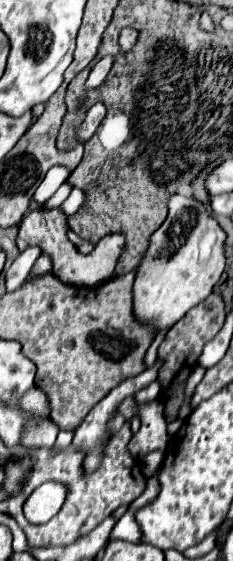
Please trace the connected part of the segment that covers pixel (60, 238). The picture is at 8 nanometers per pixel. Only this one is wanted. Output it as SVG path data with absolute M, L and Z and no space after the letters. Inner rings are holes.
M56 208L56 210L32 210L26 214L26 218L20 222L20 232L16 238L18 250L26 250L30 246L38 246L42 250L42 254L50 256L52 260L52 268L54 274L60 280L66 280L70 284L78 284L78 286L96 286L106 282L108 278L114 276L114 266L118 262L118 256L124 248L124 236L122 234L108 234L104 236L104 242L98 242L96 248L90 254L80 254L76 250L76 246L68 240L68 222L66 216Z

